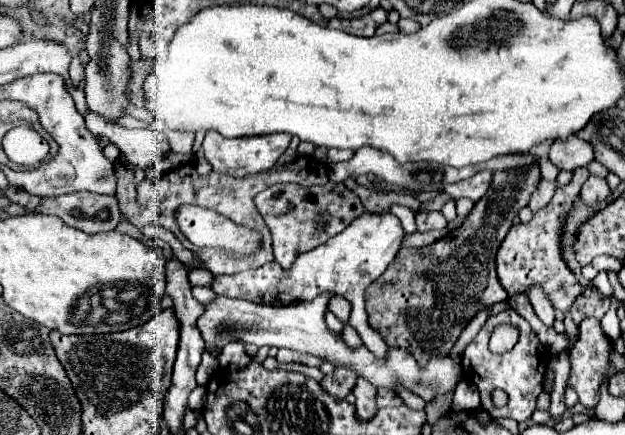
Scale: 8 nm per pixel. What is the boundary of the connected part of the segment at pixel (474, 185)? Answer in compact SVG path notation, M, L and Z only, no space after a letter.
M482 170L478 172L476 176L472 178L466 178L466 180L460 180L460 182L454 182L454 184L446 184L444 186L444 192L458 200L458 198L470 198L470 200L480 200L480 196L488 190L490 186L490 180L492 180L492 172L490 170Z

